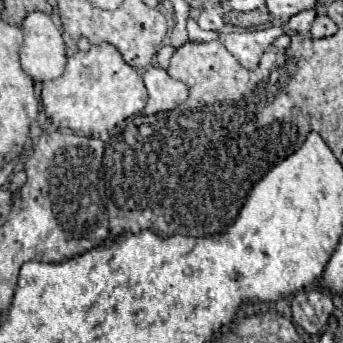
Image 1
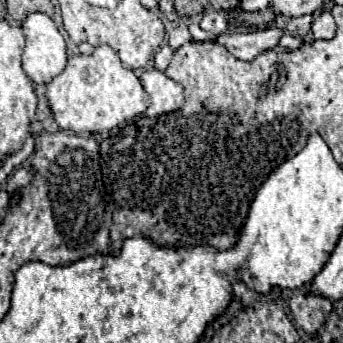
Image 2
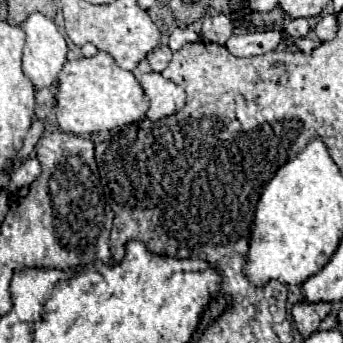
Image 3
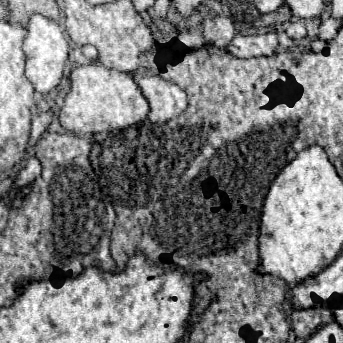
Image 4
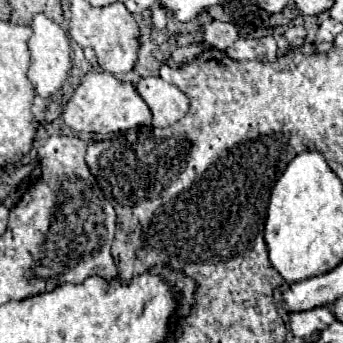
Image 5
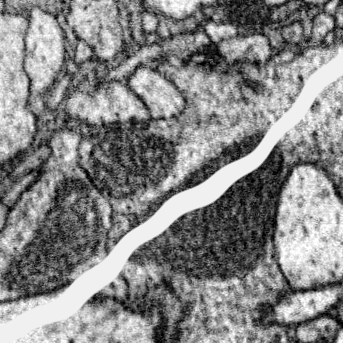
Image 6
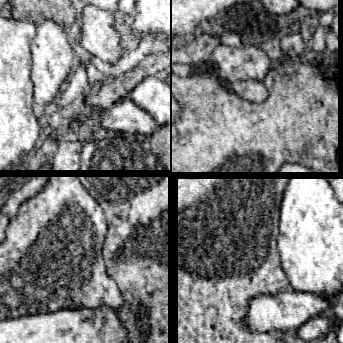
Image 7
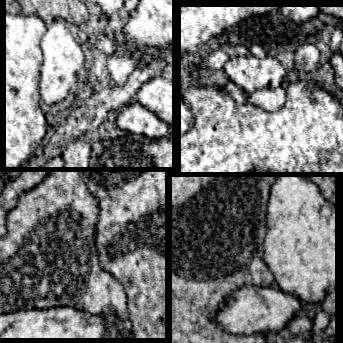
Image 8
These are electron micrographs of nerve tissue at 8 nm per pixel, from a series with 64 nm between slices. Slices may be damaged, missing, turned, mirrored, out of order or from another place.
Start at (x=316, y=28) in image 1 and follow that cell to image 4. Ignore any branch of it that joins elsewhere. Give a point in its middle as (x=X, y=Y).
(x=330, y=27)

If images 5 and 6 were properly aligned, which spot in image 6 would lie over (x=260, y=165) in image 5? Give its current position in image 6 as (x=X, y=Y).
(x=264, y=171)

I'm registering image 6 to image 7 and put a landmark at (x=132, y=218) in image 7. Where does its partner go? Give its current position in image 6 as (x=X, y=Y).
(x=133, y=208)

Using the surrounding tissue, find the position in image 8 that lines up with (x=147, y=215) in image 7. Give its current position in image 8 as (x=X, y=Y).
(x=144, y=205)

